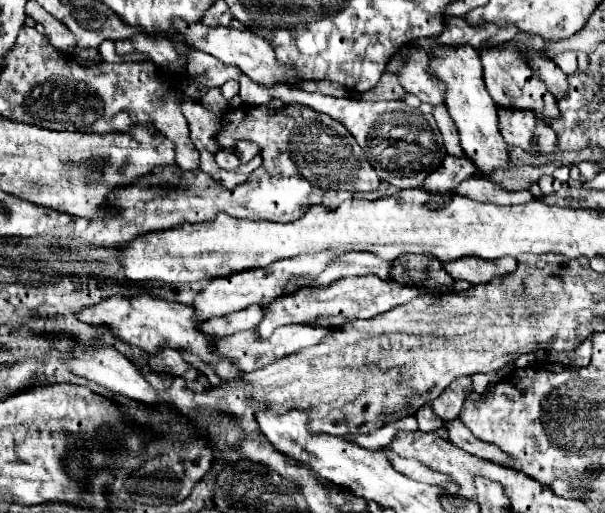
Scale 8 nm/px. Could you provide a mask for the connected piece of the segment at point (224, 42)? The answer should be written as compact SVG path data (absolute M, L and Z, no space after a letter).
M172 19L172 23L174 23L174 31L182 35L190 47L204 51L208 55L216 55L216 59L220 59L222 63L236 65L250 79L256 79L258 83L280 83L280 79L288 75L288 67L280 67L280 63L276 63L272 55L272 47L268 47L268 41L260 39L250 29L238 31L230 27L206 27L202 23L186 23L182 19Z

